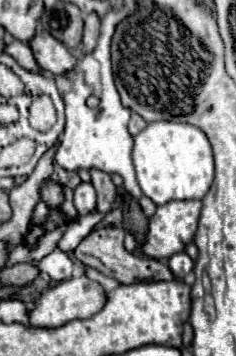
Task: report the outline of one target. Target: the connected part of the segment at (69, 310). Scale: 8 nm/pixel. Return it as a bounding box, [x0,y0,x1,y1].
[30,274,106,328]

